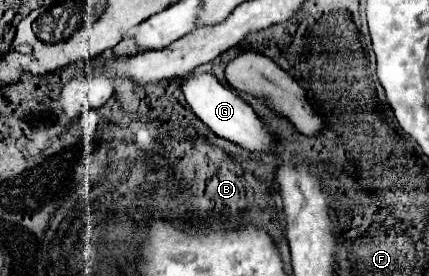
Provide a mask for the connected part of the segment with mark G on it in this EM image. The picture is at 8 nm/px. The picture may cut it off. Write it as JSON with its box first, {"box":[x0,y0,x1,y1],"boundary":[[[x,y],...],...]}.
{"box":[180,71,274,151],"boundary":[[[192,71],[190,75],[180,79],[180,89],[188,101],[188,105],[192,107],[192,111],[218,135],[224,137],[232,143],[238,143],[240,147],[248,149],[248,151],[268,151],[274,149],[272,143],[272,135],[268,133],[268,129],[264,127],[264,123],[260,121],[260,117],[254,113],[254,109],[232,89],[226,87],[224,83],[220,83],[212,73],[200,73],[200,71]]]}

